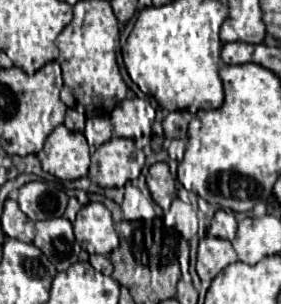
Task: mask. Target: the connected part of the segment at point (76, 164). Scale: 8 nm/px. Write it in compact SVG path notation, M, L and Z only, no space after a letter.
M59 125L45 141L43 152L45 157L41 159L42 168L55 175L57 179L63 181L75 181L81 177L87 177L87 169L90 166L90 148L87 139L83 139L83 133L79 131L69 131L65 125Z

